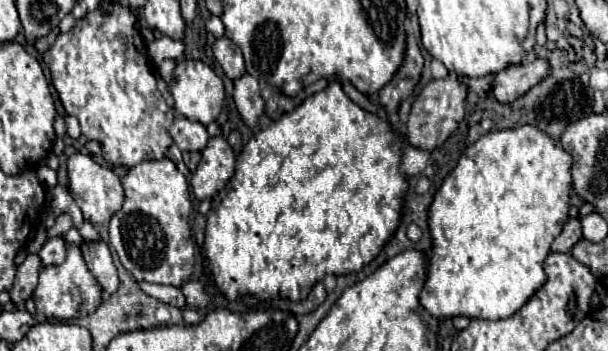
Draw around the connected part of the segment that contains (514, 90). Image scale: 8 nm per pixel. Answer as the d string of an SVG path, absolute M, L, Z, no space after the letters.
M536 58L530 64L506 66L494 78L494 98L500 104L512 104L520 96L524 96L532 86L536 86L542 78L546 78L548 72L550 66L542 58Z

